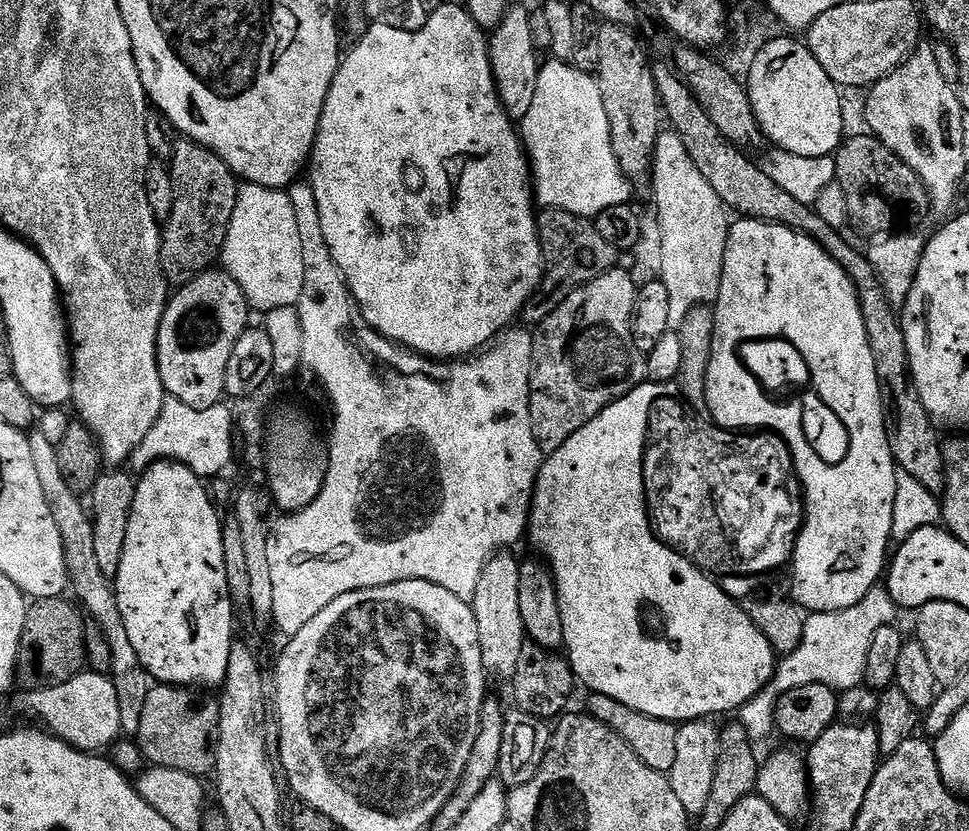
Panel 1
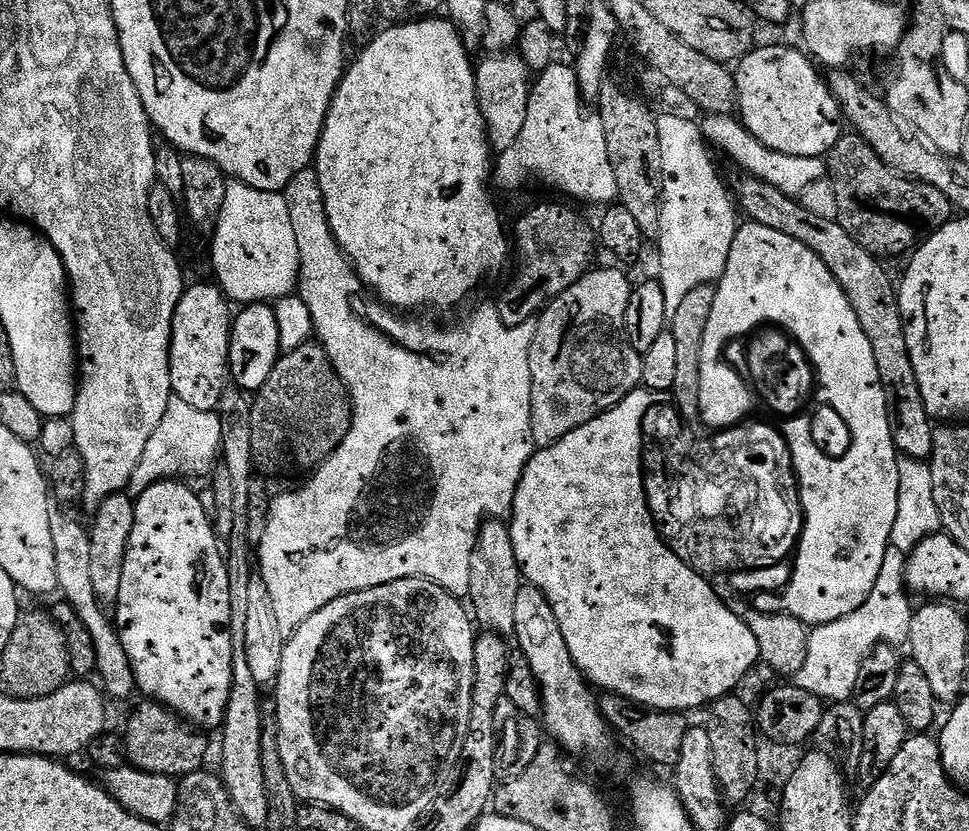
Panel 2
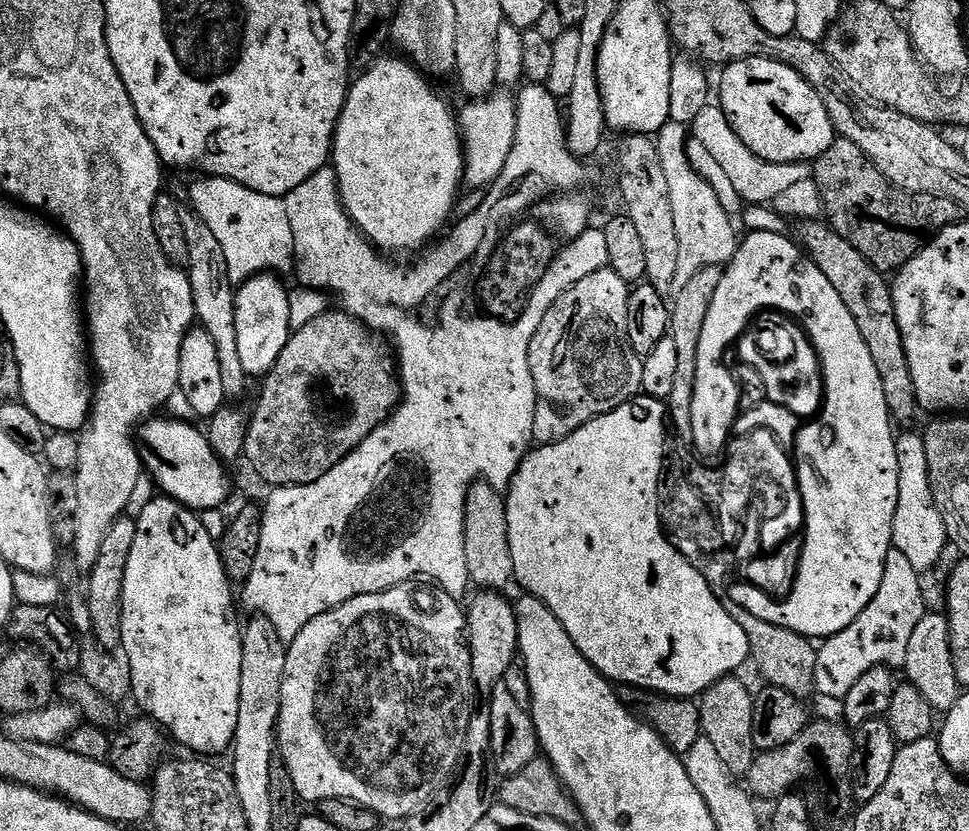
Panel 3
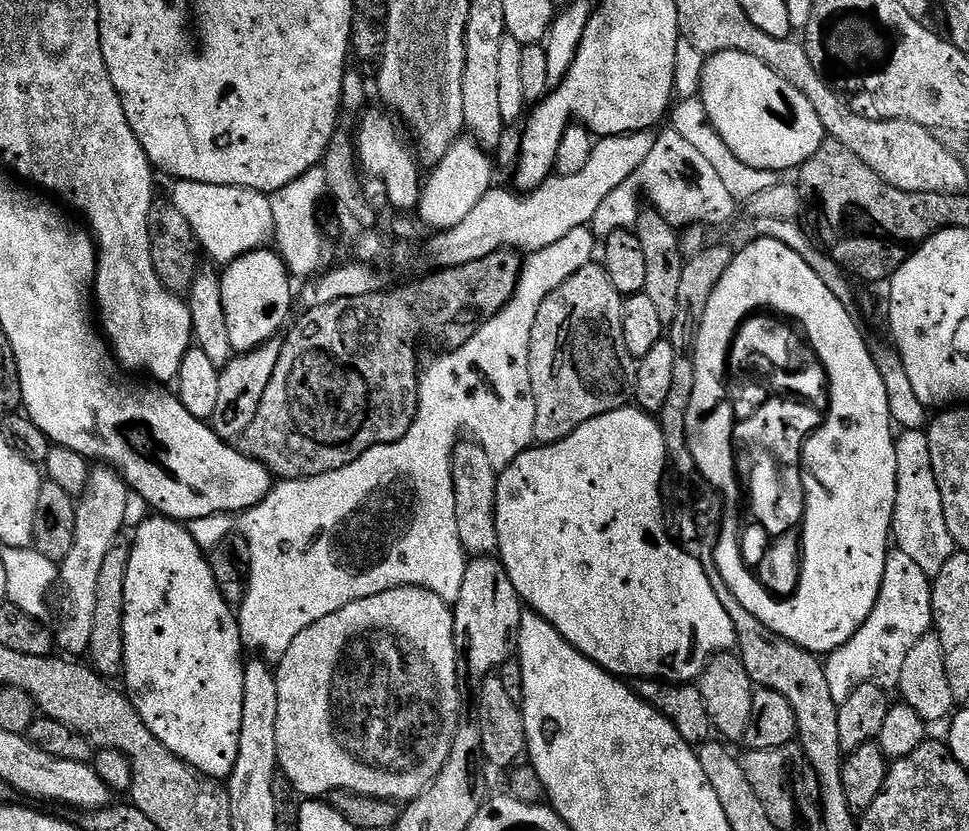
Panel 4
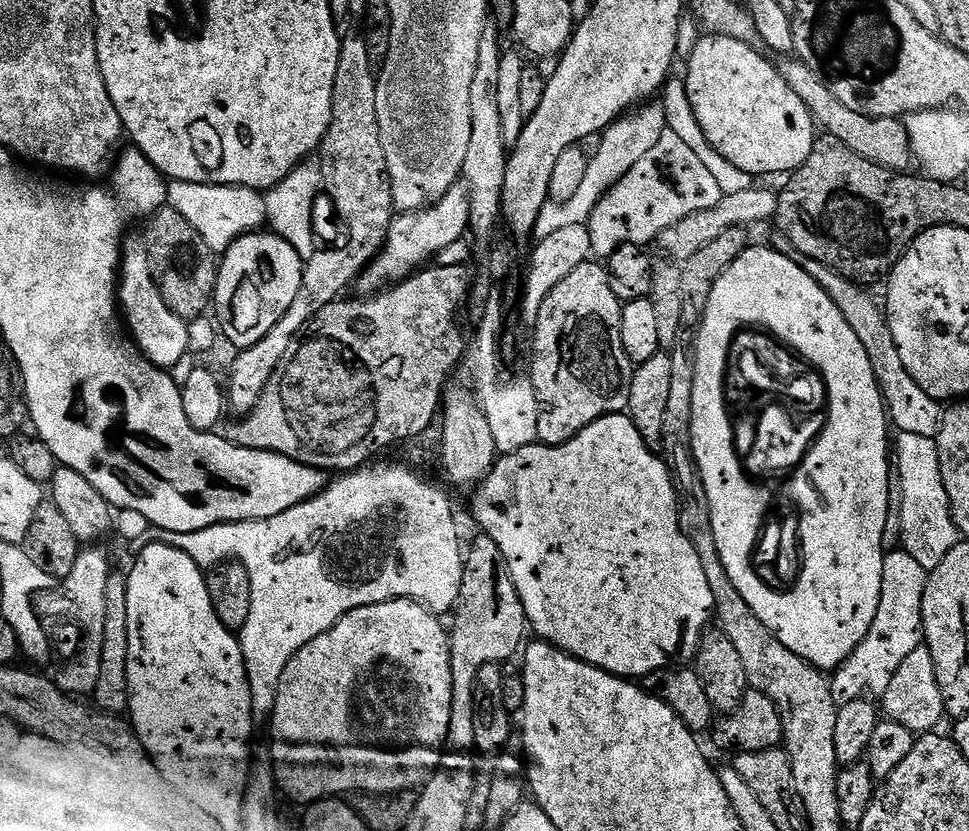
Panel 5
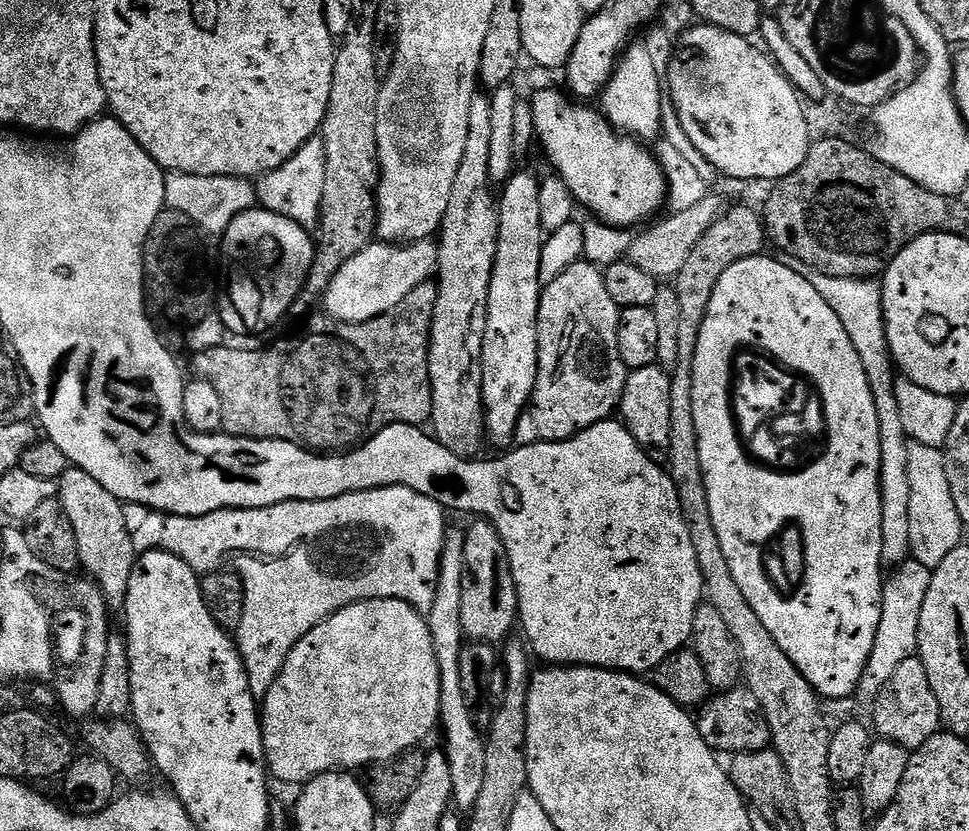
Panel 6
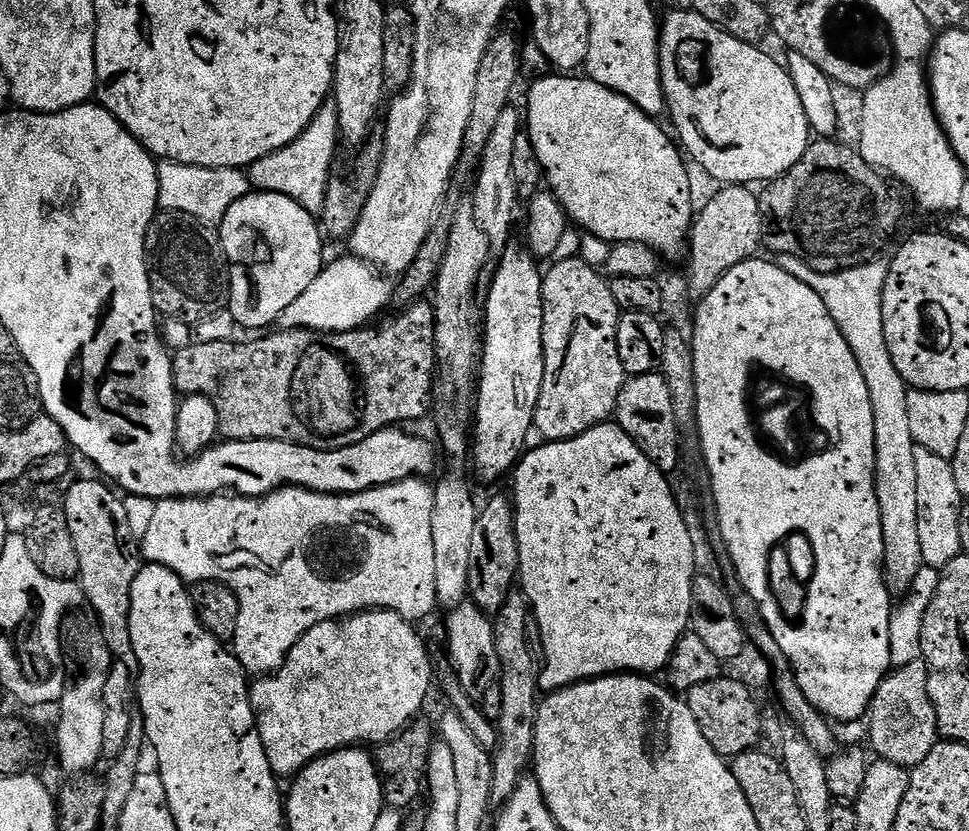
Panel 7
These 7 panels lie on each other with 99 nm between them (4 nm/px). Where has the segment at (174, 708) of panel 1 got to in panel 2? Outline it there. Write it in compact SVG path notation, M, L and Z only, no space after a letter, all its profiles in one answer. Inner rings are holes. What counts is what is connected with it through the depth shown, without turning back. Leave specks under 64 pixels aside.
M151 698L143 701L132 712L128 729L123 729L124 745L128 751L128 764L150 774L183 778L191 772L201 771L208 756L208 740L184 717Z

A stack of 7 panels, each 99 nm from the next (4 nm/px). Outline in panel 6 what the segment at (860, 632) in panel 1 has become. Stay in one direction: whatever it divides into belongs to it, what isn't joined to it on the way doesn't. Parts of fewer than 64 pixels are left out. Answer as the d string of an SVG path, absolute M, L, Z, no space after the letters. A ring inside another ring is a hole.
M909 558L893 572L896 573L892 577L889 575L884 582L882 618L878 622L878 638L874 638L874 650L870 654L870 662L866 666L860 684L856 687L854 693L855 699L868 700L867 702L875 701L876 696L882 690L882 686L886 686L886 682L890 682L894 670L898 670L898 666L902 666L902 662L906 662L911 656L917 655L918 652L916 647L918 642L918 618L922 614L922 602L926 602L926 590L930 590L932 569L927 568L913 558Z

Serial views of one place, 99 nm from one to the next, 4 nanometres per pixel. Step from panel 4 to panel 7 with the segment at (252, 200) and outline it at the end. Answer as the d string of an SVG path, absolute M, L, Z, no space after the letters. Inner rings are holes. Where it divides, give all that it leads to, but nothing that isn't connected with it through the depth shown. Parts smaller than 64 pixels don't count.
M164 162L160 169L160 203L166 212L181 212L201 220L203 224L218 226L226 218L226 210L248 195L250 185L247 171L238 168L199 168L185 164Z

